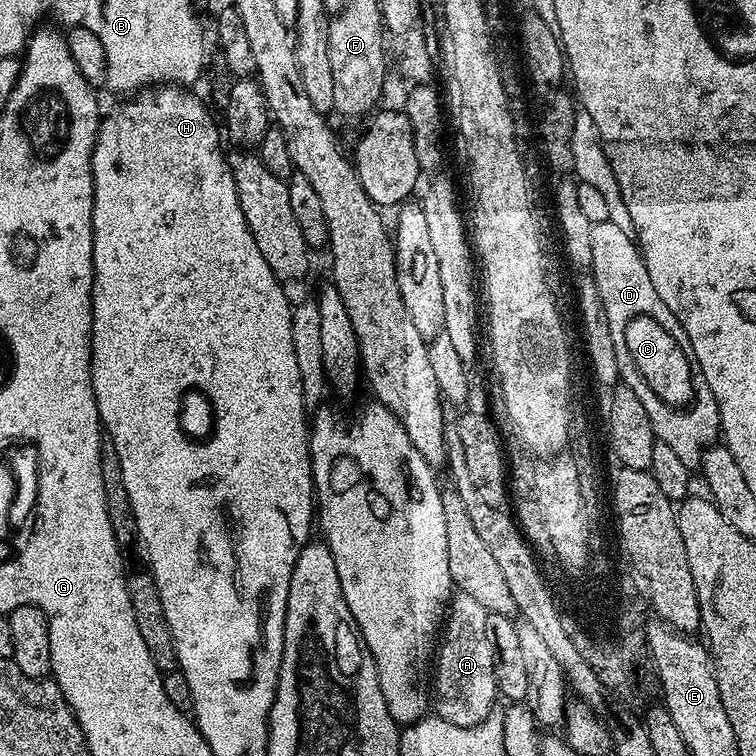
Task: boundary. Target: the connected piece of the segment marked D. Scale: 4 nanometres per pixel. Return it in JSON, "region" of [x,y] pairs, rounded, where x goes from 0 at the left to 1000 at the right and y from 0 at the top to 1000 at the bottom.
{"region":[[[791,294],[780,304],[780,325],[783,327],[782,369],[788,372],[791,389],[796,394],[796,405],[802,410],[802,426],[807,434],[812,429],[823,429],[828,423],[844,423],[849,431],[870,431],[884,434],[878,442],[892,452],[894,463],[910,463],[913,455],[905,430],[892,421],[886,405],[870,394],[870,384],[865,384],[865,373],[860,373],[860,362],[854,362],[854,347],[847,339],[847,325],[841,321],[837,308],[812,299],[812,294]]]}

